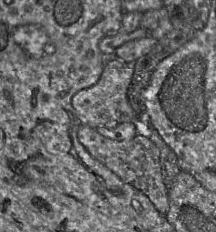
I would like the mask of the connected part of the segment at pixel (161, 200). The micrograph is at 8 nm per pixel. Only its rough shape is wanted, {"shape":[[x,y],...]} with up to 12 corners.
{"shape":[[81,124],[93,158],[167,214],[159,150],[146,134],[116,141]]}

